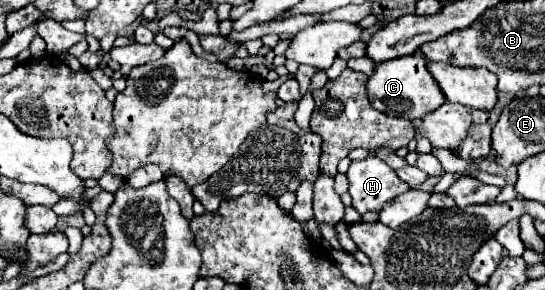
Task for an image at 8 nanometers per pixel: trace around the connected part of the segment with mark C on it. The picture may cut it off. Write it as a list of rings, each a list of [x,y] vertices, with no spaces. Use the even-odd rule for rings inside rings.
[[[415,52],[411,56],[379,62],[375,68],[375,74],[367,82],[367,96],[369,96],[371,106],[387,116],[405,118],[411,122],[421,120],[431,110],[443,106],[447,100],[445,100],[439,84],[435,82],[435,78],[431,78],[431,74],[427,74],[425,64],[427,64],[427,60],[419,52]]]

